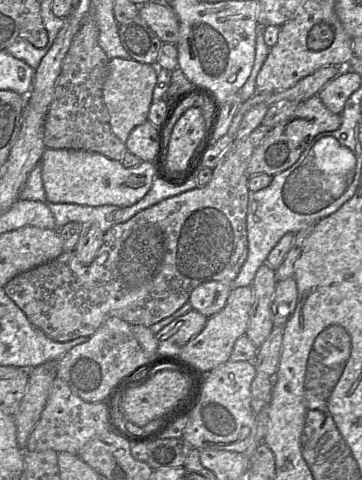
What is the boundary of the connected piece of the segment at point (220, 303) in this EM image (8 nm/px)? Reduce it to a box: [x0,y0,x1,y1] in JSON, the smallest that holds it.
[189,281,231,317]

